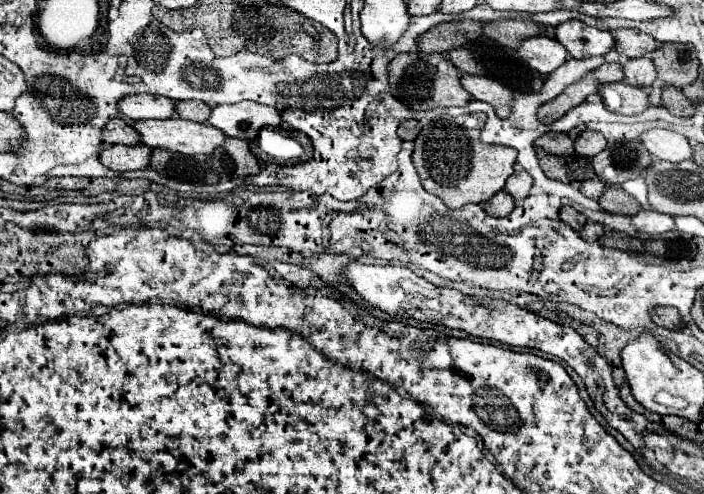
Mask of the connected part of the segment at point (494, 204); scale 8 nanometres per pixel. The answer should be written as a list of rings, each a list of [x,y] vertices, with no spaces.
[[[499,191],[483,207],[491,217],[507,217],[515,209],[515,203],[513,197],[509,197],[505,191]]]

